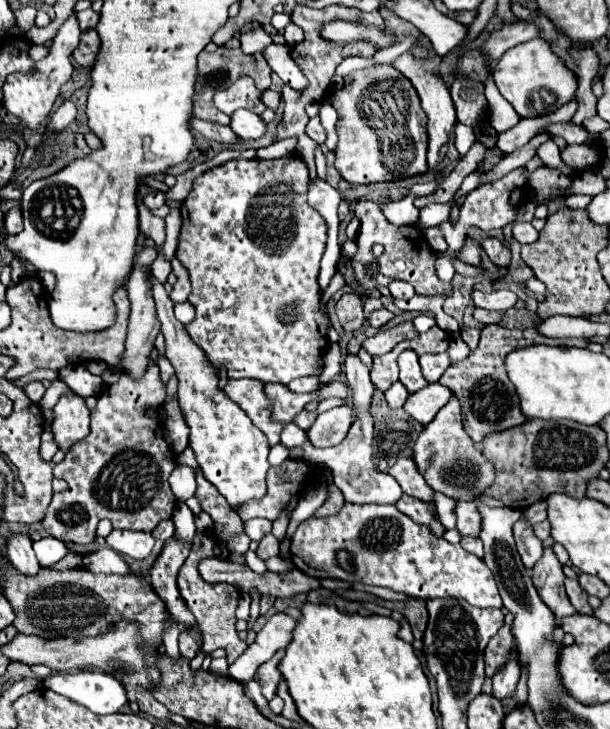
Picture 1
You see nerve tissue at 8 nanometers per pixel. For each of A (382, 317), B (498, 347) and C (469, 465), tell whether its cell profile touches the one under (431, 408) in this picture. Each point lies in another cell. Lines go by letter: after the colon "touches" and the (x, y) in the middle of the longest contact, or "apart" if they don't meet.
A: apart
B: touches (446, 386)
C: touches (438, 410)

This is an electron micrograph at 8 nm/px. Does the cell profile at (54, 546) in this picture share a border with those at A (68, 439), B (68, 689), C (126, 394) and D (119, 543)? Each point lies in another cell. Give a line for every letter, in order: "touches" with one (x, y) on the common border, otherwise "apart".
A: apart
B: apart
C: touches (55, 538)
D: apart

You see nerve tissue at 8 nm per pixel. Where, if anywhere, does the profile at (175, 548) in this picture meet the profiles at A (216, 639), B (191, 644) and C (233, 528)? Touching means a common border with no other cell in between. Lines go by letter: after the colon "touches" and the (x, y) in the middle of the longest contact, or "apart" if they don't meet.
A: touches (181, 595)
B: touches (190, 628)
C: apart

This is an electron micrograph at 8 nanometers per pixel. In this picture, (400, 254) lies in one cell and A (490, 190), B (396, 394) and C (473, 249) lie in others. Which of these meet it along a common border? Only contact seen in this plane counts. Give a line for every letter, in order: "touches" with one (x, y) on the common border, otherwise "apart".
A: touches (437, 274)
B: apart
C: apart

